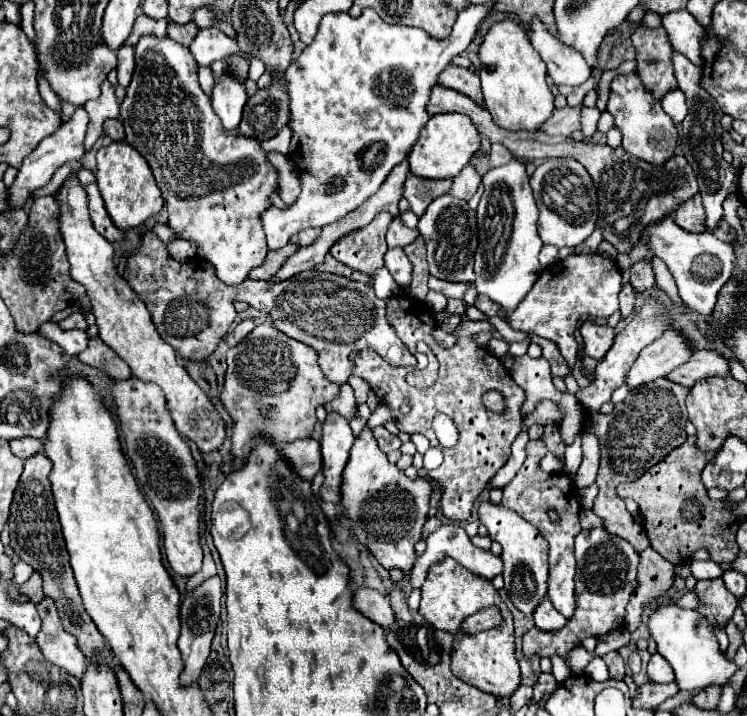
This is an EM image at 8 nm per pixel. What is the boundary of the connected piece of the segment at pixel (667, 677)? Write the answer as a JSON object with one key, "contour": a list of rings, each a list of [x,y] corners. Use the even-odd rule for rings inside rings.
{"contour":[[[659,654],[651,656],[647,664],[647,674],[651,682],[673,682],[673,668]]]}

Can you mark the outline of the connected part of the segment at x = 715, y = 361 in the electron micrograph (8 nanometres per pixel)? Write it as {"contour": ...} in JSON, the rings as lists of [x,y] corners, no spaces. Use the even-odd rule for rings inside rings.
{"contour":[[[697,350],[685,364],[669,372],[667,378],[685,388],[691,388],[697,380],[713,374],[729,374],[727,360],[715,350]]]}

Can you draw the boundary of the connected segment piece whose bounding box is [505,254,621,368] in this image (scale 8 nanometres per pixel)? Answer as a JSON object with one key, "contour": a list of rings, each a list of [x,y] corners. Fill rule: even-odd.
{"contour":[[[571,254],[565,260],[559,260],[553,266],[541,270],[537,282],[533,284],[533,288],[529,290],[525,300],[519,302],[519,306],[515,310],[509,310],[505,314],[507,324],[513,330],[519,330],[519,332],[525,332],[525,334],[537,334],[545,340],[555,342],[559,346],[563,358],[573,368],[575,362],[577,362],[575,330],[577,330],[579,318],[607,318],[607,316],[611,316],[615,310],[619,310],[619,298],[617,298],[619,290],[621,290],[621,272],[611,258],[603,258],[599,254]]]}

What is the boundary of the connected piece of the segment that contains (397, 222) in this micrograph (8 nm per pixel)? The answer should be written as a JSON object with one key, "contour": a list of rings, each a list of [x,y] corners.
{"contour":[[[395,218],[395,220],[391,222],[389,230],[387,230],[387,244],[389,244],[389,248],[407,246],[407,244],[411,244],[417,236],[419,236],[417,230],[407,228],[407,226],[401,222],[401,218]]]}

